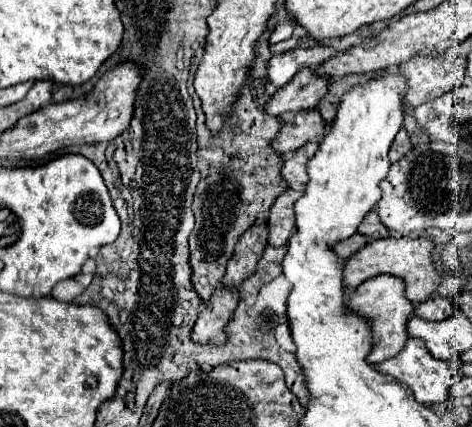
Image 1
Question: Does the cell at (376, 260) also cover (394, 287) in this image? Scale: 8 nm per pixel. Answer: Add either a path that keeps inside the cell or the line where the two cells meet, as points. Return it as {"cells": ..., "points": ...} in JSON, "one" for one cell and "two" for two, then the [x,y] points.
{"cells":"two","points":[[348,292],[361,285],[363,281],[375,278],[377,275],[396,275],[405,282],[405,295],[412,302]]}

